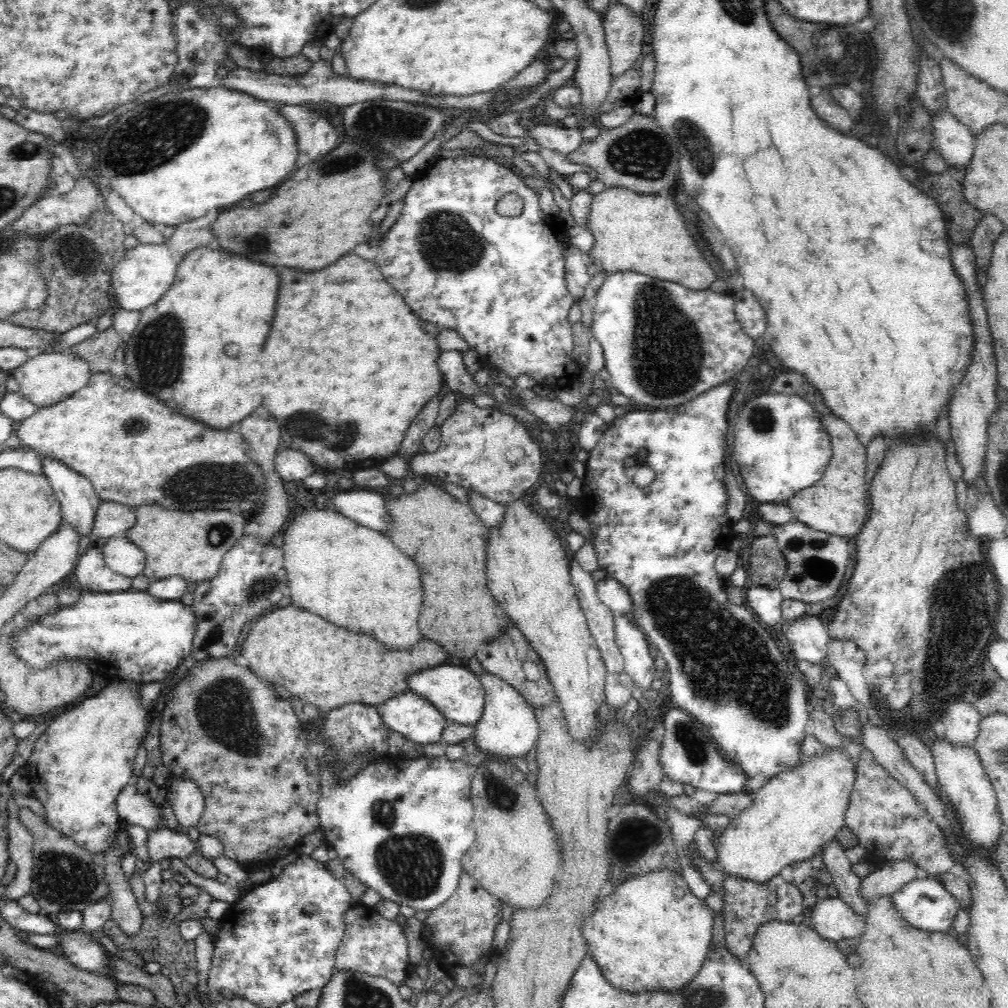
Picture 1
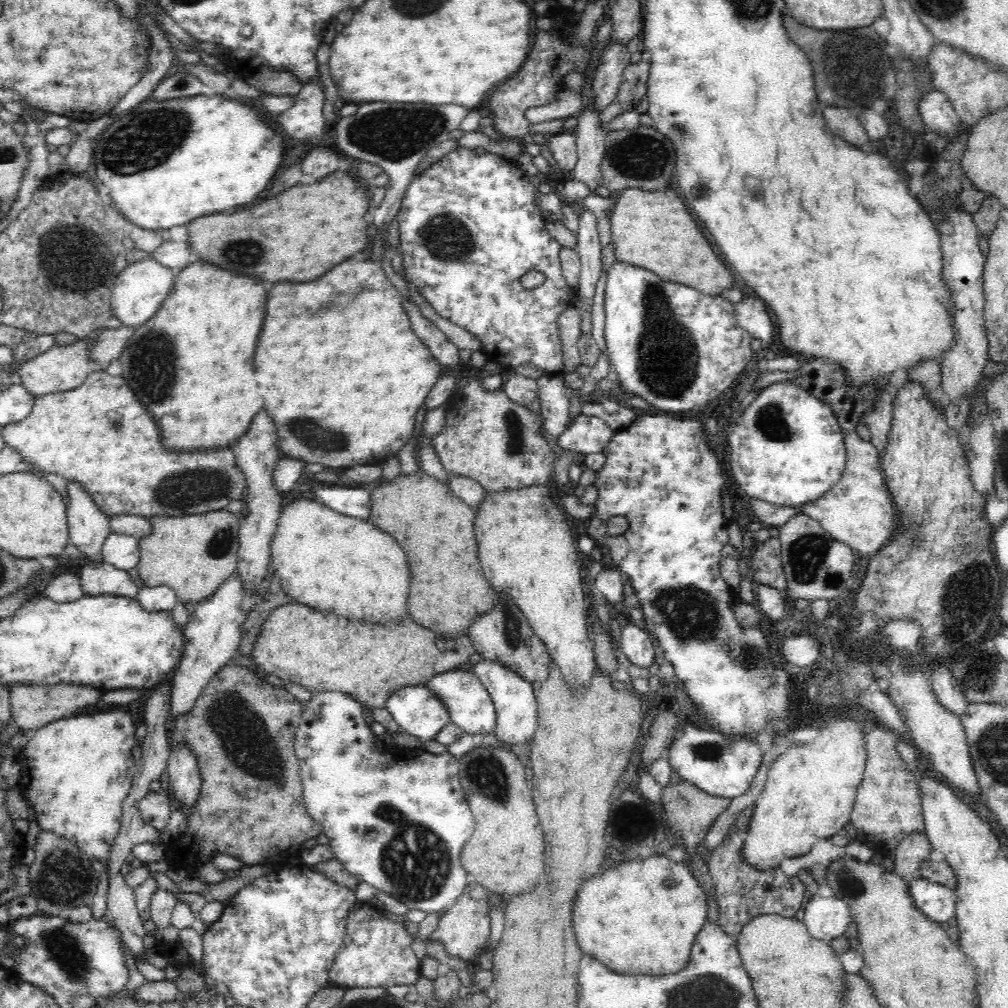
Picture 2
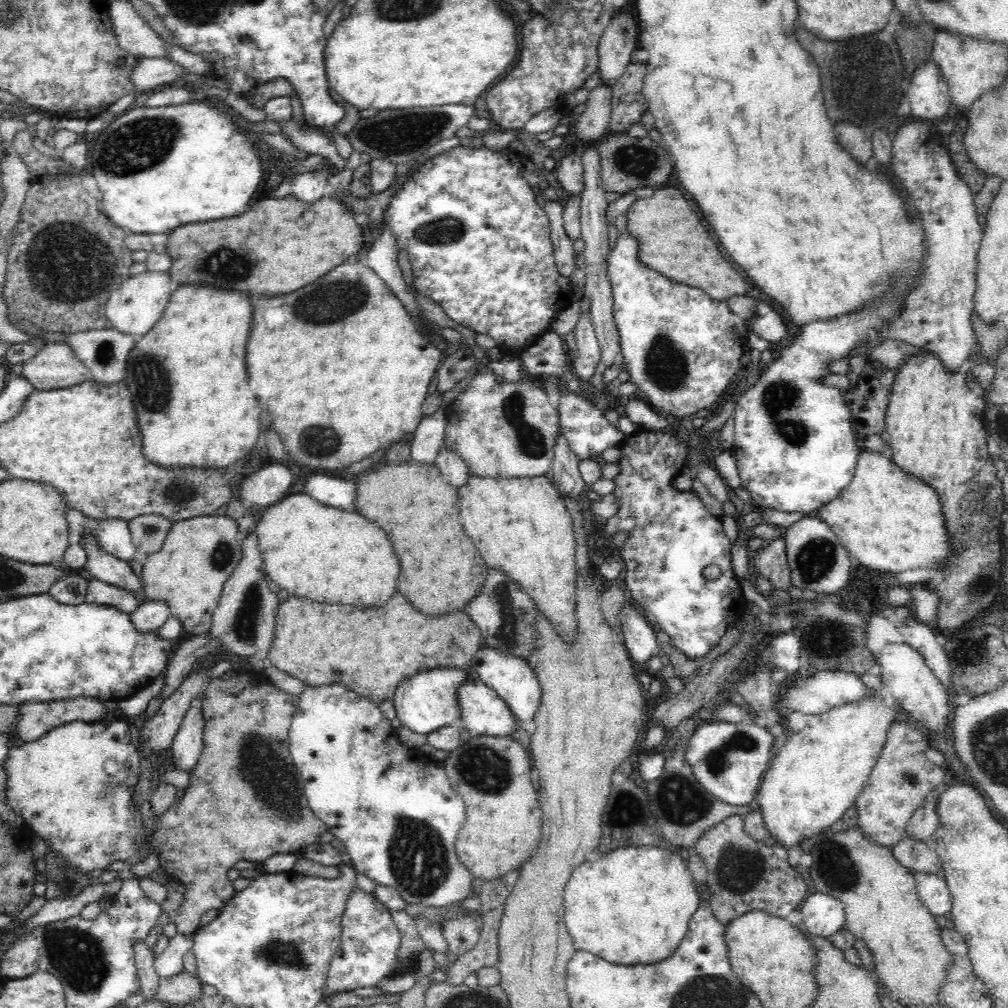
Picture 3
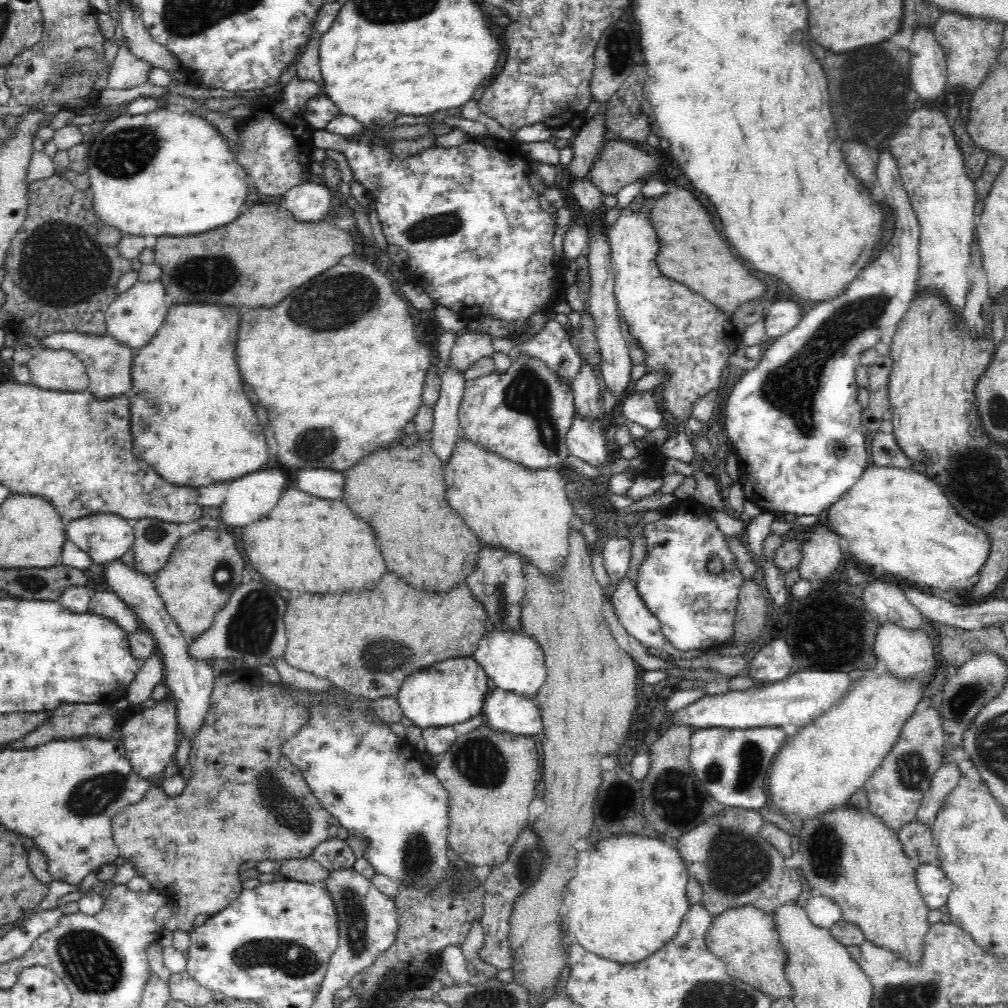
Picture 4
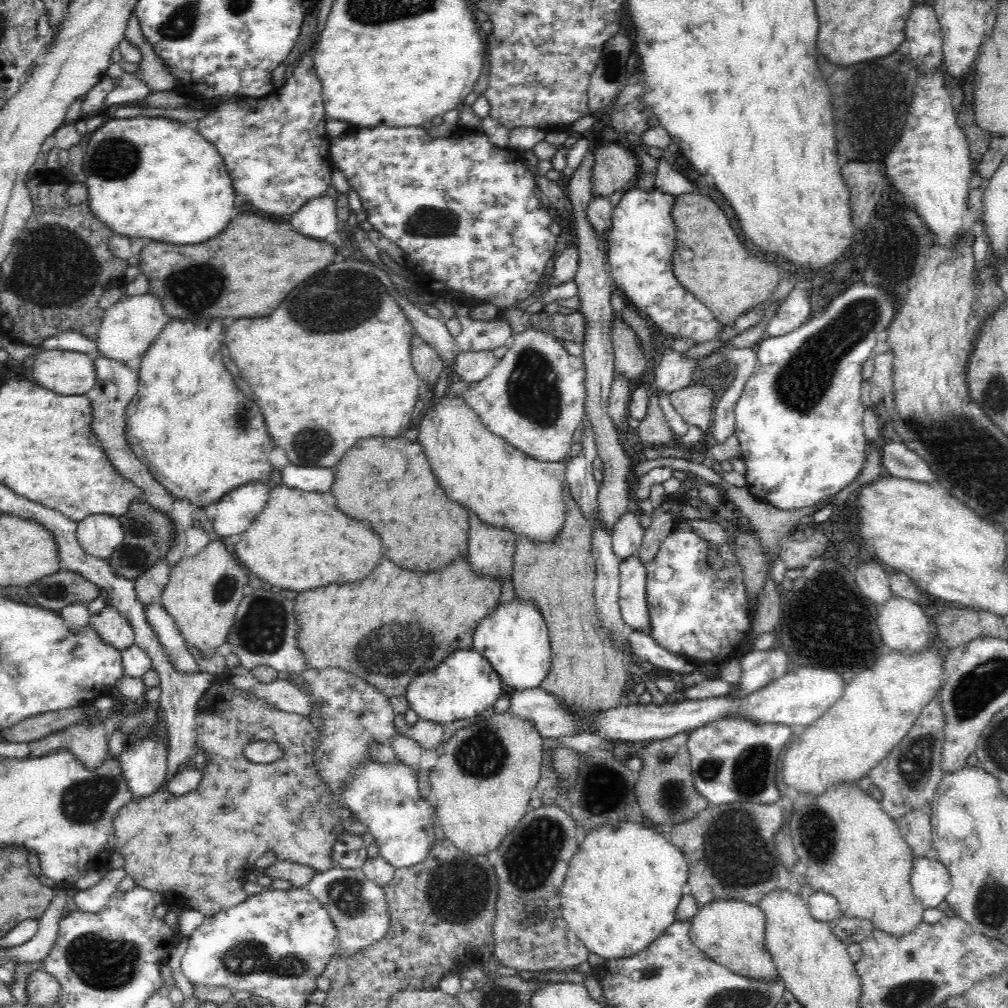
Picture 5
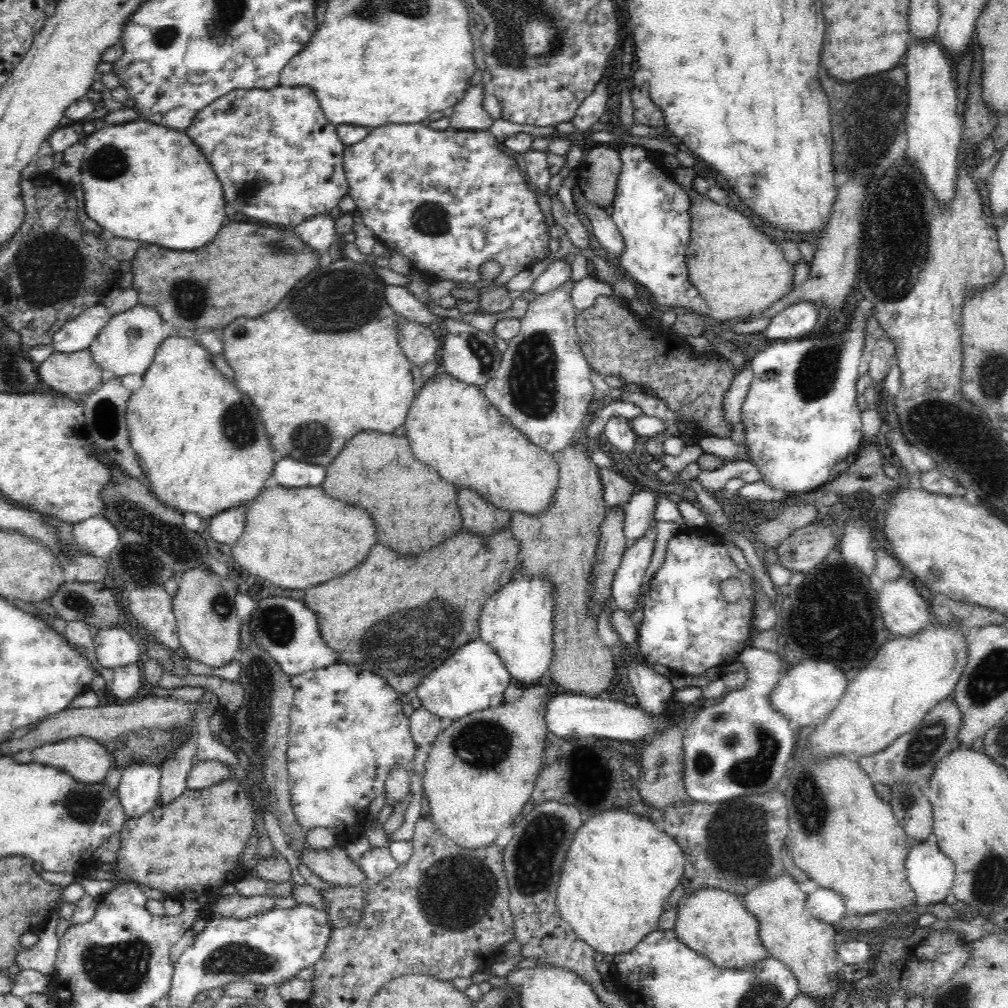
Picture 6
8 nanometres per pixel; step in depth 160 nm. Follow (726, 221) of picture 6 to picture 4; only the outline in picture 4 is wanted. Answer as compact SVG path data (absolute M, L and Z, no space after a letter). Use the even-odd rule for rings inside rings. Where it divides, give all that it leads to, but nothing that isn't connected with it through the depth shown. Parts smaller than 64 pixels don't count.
M676 190L654 198L654 206L648 210L648 218L658 236L654 261L662 274L700 293L722 312L730 314L730 319L737 326L739 334L742 334L745 327L732 315L734 308L762 296L764 284L732 258L728 246L718 238L712 218L704 206L688 190Z

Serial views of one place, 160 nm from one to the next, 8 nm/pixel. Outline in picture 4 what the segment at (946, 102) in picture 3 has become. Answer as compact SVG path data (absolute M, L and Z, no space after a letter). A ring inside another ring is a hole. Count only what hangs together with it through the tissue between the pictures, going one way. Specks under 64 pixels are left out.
M922 27L911 33L908 50L912 90L926 101L942 98L947 84L946 55L930 29Z

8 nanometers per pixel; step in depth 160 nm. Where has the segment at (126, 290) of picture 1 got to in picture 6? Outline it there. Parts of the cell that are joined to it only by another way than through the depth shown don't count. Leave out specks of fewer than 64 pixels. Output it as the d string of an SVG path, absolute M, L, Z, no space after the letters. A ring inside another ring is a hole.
M138 302L136 306L130 306L124 312L112 315L108 323L101 328L89 350L93 360L102 370L110 370L118 377L133 374L142 376L153 362L158 345L170 335L170 331L169 325L162 321L155 308Z

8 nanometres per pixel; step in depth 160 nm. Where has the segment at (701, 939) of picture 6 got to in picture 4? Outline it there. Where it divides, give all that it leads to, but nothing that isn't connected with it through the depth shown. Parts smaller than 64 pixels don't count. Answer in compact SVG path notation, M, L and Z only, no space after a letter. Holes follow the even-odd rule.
M750 905L732 907L714 916L705 935L708 949L722 959L732 978L766 993L772 1002L781 998L793 998L794 989L785 975L786 949L778 938L772 913Z

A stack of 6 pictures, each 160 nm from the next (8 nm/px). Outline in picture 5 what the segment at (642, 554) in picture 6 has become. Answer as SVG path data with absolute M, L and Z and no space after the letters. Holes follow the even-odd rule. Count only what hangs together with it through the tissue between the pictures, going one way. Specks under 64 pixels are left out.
M636 554L619 561L618 607L627 630L651 634L646 569Z

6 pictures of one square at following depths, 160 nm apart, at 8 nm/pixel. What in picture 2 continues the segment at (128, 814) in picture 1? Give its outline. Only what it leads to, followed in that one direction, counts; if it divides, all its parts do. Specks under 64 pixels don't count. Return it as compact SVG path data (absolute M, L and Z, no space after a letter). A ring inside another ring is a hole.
M163 790L150 791L138 800L137 807L144 823L158 831L167 826L173 812L168 795Z

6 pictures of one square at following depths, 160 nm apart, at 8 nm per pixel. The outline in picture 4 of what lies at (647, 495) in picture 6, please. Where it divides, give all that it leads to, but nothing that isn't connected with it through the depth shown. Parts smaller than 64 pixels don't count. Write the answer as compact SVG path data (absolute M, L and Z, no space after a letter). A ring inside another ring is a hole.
M614 535L604 540L603 547L603 565L607 570L611 582L618 583L626 577L630 562L631 542L625 537L617 538Z

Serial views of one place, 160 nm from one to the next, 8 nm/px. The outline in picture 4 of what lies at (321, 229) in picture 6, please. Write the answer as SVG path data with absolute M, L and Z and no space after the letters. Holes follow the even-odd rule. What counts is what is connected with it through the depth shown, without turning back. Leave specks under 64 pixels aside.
M300 182L292 186L286 194L286 208L294 214L296 220L302 222L318 222L324 220L330 210L332 194L327 186L314 182Z

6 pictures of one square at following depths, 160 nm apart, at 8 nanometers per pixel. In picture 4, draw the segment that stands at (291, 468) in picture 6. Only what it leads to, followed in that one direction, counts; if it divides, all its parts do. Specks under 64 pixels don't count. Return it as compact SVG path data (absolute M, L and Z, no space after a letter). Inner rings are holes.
M324 468L300 470L296 478L296 486L321 499L342 498L342 474Z

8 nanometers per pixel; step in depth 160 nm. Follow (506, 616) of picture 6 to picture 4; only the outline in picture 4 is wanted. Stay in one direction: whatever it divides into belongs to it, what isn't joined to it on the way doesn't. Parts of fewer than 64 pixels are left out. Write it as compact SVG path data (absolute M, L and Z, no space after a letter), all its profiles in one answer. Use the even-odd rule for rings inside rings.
M489 628L479 640L472 658L484 669L491 685L503 691L535 700L537 692L545 683L546 665L544 665L542 649L538 647L536 639L524 633L523 628L517 633L506 629Z

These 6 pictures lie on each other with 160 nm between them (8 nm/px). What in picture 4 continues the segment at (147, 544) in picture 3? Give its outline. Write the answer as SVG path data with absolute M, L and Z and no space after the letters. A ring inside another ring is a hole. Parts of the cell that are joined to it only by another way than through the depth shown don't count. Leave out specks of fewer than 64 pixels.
M140 518L132 524L133 567L154 579L154 572L166 564L174 546L182 538L178 531L180 526L156 518Z

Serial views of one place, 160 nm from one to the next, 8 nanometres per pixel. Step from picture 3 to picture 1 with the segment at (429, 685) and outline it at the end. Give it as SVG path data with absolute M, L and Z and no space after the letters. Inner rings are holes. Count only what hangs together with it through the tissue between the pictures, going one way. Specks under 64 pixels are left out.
M410 690L376 706L378 715L392 731L414 744L436 744L447 721L428 699Z

